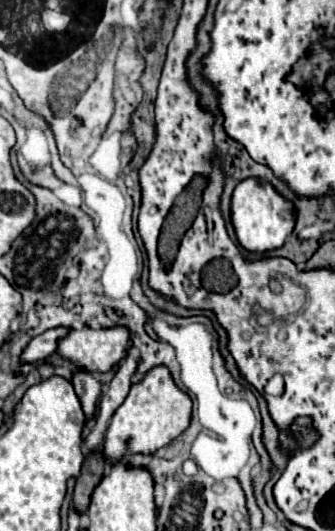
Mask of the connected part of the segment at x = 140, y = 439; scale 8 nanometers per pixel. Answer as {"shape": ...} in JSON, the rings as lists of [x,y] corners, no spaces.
{"shape":[[[155,366],[143,376],[143,382],[131,386],[125,402],[115,410],[101,446],[101,454],[107,464],[117,464],[131,454],[153,454],[171,440],[175,440],[191,418],[191,398],[179,390],[165,366]]]}

